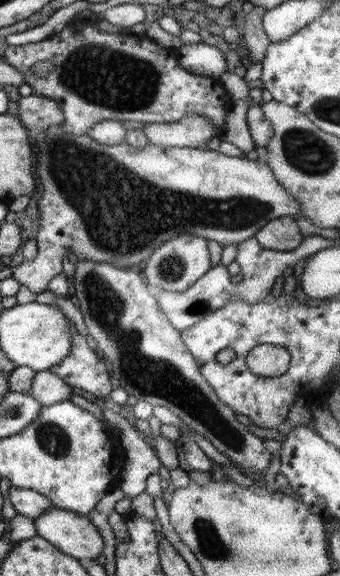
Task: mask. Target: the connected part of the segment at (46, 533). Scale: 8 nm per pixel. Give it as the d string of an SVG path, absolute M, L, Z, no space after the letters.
M50 507L33 519L33 523L38 536L68 556L78 560L103 558L104 541L88 515Z

